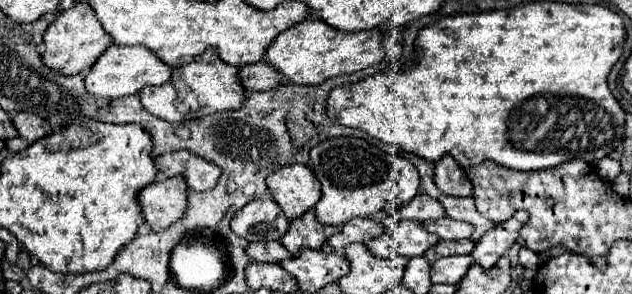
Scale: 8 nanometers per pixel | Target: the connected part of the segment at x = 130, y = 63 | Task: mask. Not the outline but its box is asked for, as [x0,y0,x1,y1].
[85,45,171,99]

